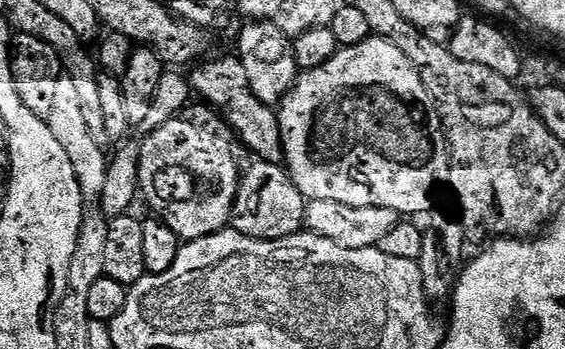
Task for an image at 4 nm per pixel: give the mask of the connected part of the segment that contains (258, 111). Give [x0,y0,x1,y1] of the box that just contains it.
[188,54,284,164]

